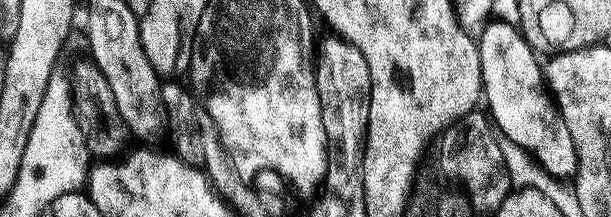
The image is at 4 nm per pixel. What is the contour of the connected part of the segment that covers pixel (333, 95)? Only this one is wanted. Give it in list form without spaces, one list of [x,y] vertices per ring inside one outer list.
[[[336,33],[329,36],[317,47],[317,67],[313,71],[313,81],[317,86],[321,120],[325,135],[337,139],[337,153],[347,153],[349,161],[349,183],[361,183],[359,160],[363,154],[365,126],[369,120],[369,82],[371,73],[363,53],[355,49]]]

